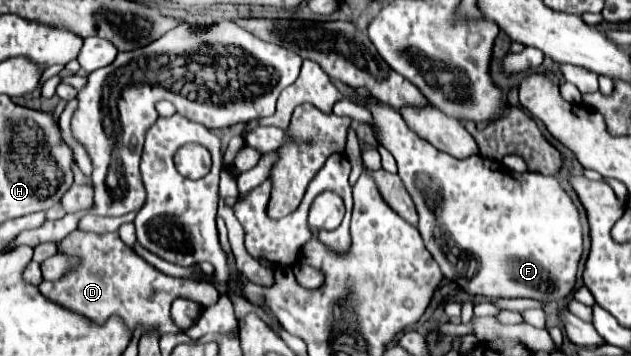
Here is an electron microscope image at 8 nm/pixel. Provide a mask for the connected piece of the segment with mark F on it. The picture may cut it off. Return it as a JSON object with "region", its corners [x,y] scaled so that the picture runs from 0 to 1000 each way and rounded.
{"region":[[[583,287],[583,309],[593,326],[596,399],[618,421],[628,444],[631,494],[653,551],[659,596],[666,607],[662,646],[678,708],[688,719],[710,787],[723,792],[748,831],[770,837],[846,837],[865,848],[891,843],[910,815],[916,736],[922,719],[922,629],[916,584],[910,579],[906,556],[887,528],[878,494],[849,483],[818,489],[796,455],[758,433],[726,449],[691,421],[681,399],[672,399],[653,365],[647,365],[631,309],[621,309],[602,287]]]}

